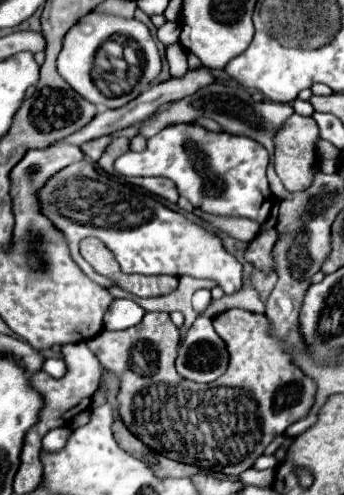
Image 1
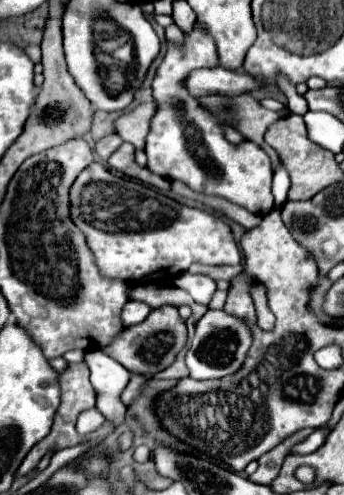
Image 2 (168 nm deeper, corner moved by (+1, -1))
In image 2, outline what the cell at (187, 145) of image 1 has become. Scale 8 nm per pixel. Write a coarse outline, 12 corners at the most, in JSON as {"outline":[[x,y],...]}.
{"outline":[[206,25],[168,43],[148,169],[266,215],[270,157],[188,95],[218,67]]}

